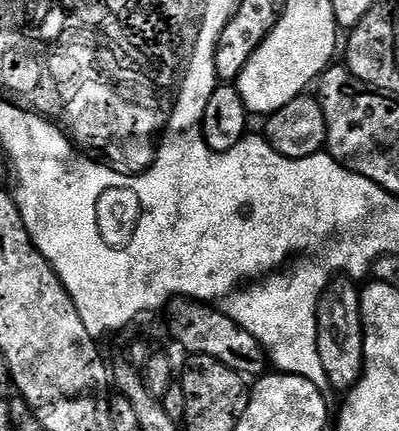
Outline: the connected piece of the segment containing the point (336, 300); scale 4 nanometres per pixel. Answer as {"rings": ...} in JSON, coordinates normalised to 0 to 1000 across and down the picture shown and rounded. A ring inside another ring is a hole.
{"rings":[[[850,640],[810,675],[799,694],[799,787],[794,807],[805,817],[805,845],[815,845],[815,872],[825,882],[830,905],[875,910],[910,875],[910,735],[905,733],[905,673],[882,647]]]}

